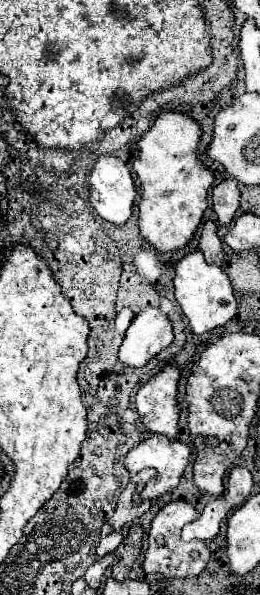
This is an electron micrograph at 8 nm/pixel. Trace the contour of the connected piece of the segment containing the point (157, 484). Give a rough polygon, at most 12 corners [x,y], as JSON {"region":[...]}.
{"region":[[151,435],[125,459],[133,473],[155,467],[141,499],[177,487],[189,447]]}

